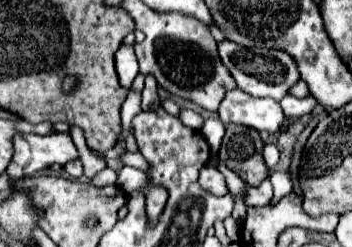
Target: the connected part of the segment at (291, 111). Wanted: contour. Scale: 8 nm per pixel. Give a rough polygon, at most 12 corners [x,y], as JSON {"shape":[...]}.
{"shape":[[315,97],[281,101],[287,119],[307,115],[315,109]]}

